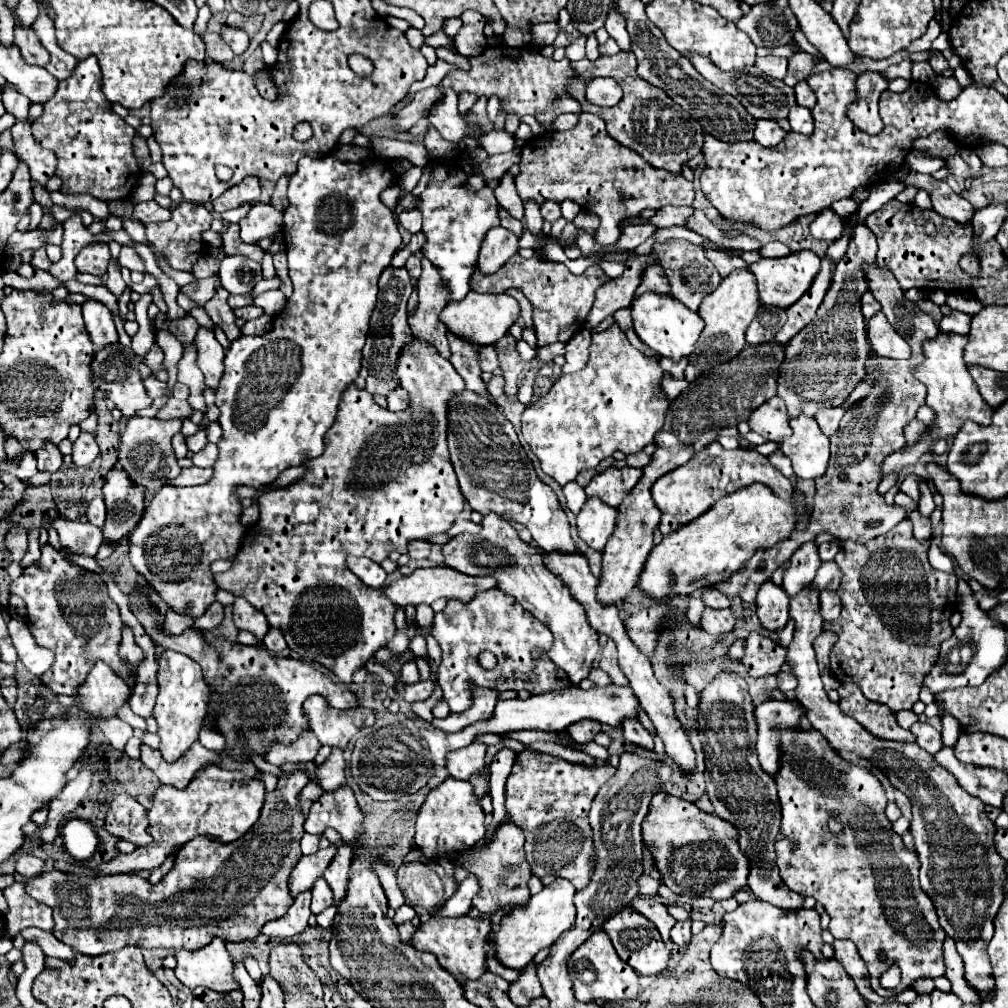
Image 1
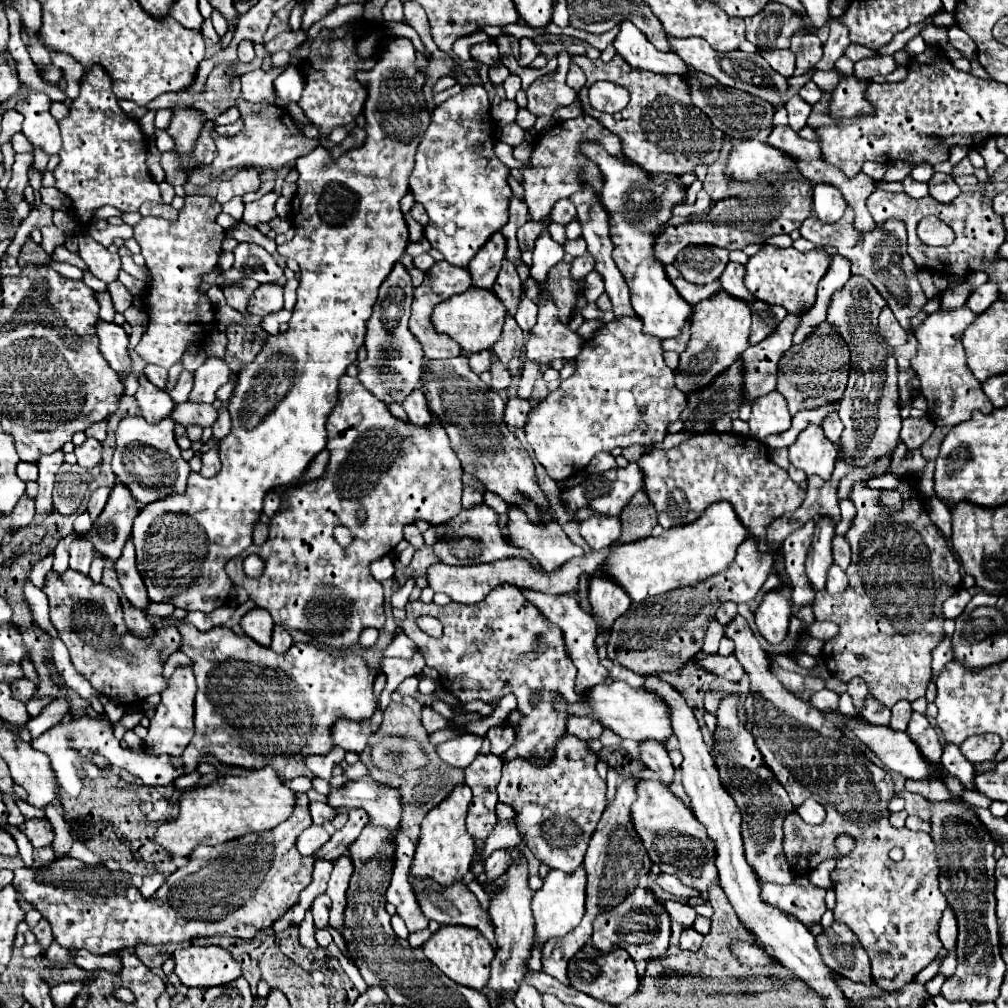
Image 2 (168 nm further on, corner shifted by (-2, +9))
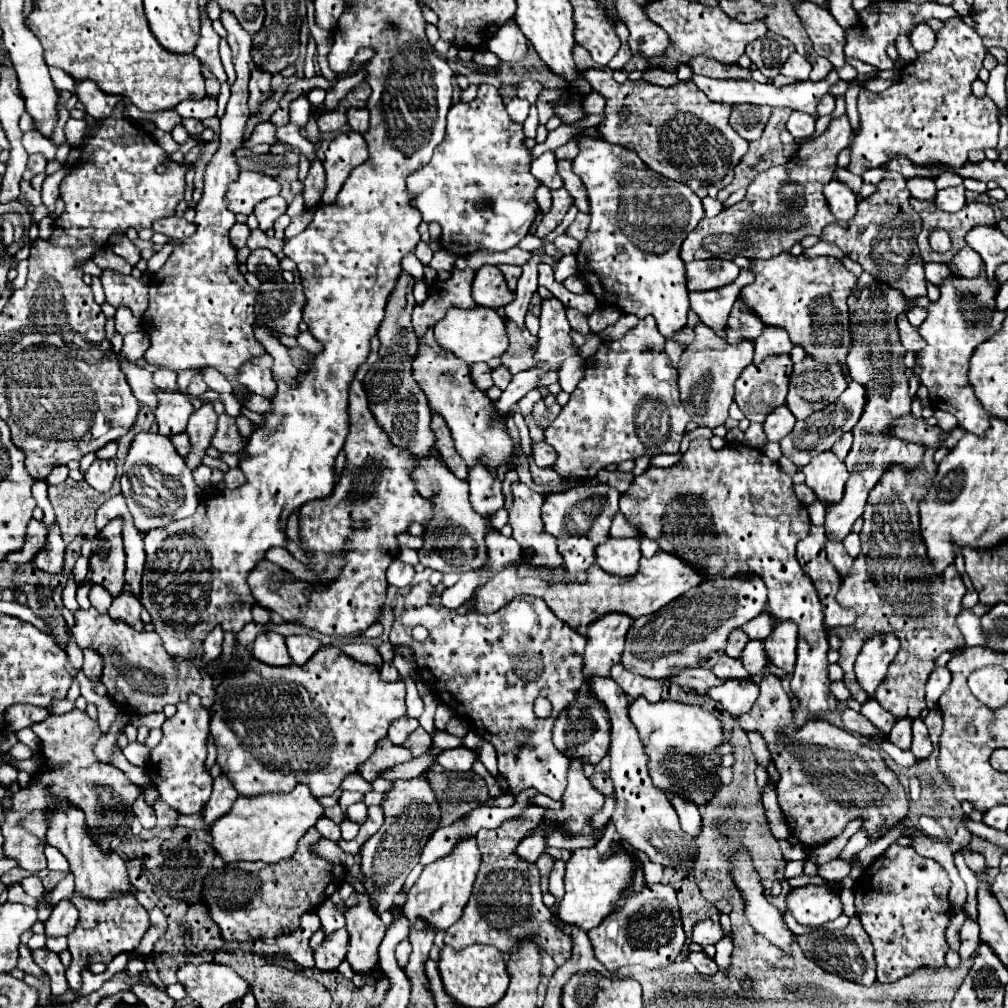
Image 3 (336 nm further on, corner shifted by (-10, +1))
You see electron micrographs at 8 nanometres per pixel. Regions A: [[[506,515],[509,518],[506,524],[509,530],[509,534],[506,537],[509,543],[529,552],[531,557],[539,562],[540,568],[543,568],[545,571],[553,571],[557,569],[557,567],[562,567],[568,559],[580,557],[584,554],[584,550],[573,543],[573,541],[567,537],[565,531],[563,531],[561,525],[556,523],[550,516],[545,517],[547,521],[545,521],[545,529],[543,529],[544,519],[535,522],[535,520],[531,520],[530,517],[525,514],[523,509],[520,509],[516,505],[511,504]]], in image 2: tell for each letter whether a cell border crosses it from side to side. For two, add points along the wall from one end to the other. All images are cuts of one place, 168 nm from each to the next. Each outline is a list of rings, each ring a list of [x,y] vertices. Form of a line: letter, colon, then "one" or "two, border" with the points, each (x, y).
A: one

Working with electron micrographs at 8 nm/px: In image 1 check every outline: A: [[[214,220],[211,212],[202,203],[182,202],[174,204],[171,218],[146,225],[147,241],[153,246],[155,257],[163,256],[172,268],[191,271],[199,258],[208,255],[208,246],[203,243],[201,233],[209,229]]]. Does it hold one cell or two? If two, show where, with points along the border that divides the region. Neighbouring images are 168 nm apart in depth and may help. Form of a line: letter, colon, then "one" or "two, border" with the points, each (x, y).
A: one

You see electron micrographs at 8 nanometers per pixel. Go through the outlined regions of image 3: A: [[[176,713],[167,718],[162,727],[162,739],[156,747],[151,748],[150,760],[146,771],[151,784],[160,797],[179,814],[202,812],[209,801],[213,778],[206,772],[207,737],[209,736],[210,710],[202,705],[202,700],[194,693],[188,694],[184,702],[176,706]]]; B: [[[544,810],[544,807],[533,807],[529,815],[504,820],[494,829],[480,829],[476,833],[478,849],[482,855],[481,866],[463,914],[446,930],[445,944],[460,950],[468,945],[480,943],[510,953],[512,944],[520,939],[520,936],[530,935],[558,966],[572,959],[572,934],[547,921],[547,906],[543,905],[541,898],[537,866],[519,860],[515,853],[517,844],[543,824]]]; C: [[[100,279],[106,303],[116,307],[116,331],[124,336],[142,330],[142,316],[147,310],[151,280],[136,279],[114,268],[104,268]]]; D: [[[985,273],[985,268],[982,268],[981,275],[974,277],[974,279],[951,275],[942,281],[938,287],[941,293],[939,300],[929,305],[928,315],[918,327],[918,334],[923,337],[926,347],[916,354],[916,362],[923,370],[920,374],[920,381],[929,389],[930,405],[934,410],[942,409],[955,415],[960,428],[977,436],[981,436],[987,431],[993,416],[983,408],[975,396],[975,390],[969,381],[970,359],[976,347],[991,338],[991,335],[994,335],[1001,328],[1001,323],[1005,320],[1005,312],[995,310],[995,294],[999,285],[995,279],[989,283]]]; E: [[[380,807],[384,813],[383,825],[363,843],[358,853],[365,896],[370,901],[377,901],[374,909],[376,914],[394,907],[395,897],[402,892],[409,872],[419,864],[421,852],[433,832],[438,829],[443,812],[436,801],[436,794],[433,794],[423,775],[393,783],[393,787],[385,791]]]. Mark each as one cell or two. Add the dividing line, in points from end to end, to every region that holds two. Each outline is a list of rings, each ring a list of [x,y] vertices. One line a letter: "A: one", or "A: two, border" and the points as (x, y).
A: one
B: one
C: two, border (116, 308), (124, 305), (141, 318)
D: one
E: one

